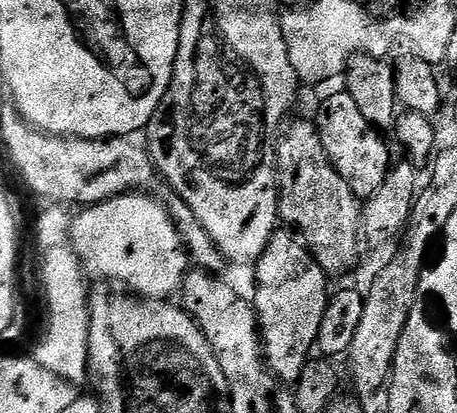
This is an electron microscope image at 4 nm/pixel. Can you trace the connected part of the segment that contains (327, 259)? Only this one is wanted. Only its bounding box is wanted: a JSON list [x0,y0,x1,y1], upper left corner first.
[276,120,362,274]

